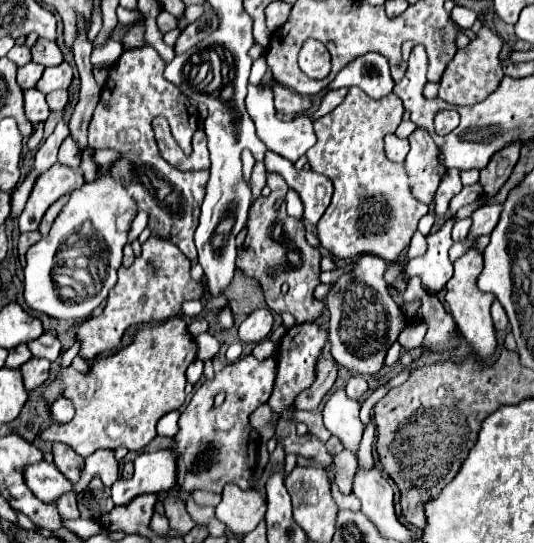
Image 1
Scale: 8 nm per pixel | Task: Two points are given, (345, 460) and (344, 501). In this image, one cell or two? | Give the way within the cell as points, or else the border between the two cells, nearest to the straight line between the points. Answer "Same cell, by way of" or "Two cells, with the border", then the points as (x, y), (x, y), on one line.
Two cells, with the border (332, 481), (335, 482), (336, 487), (344, 495), (349, 495), (352, 492)

